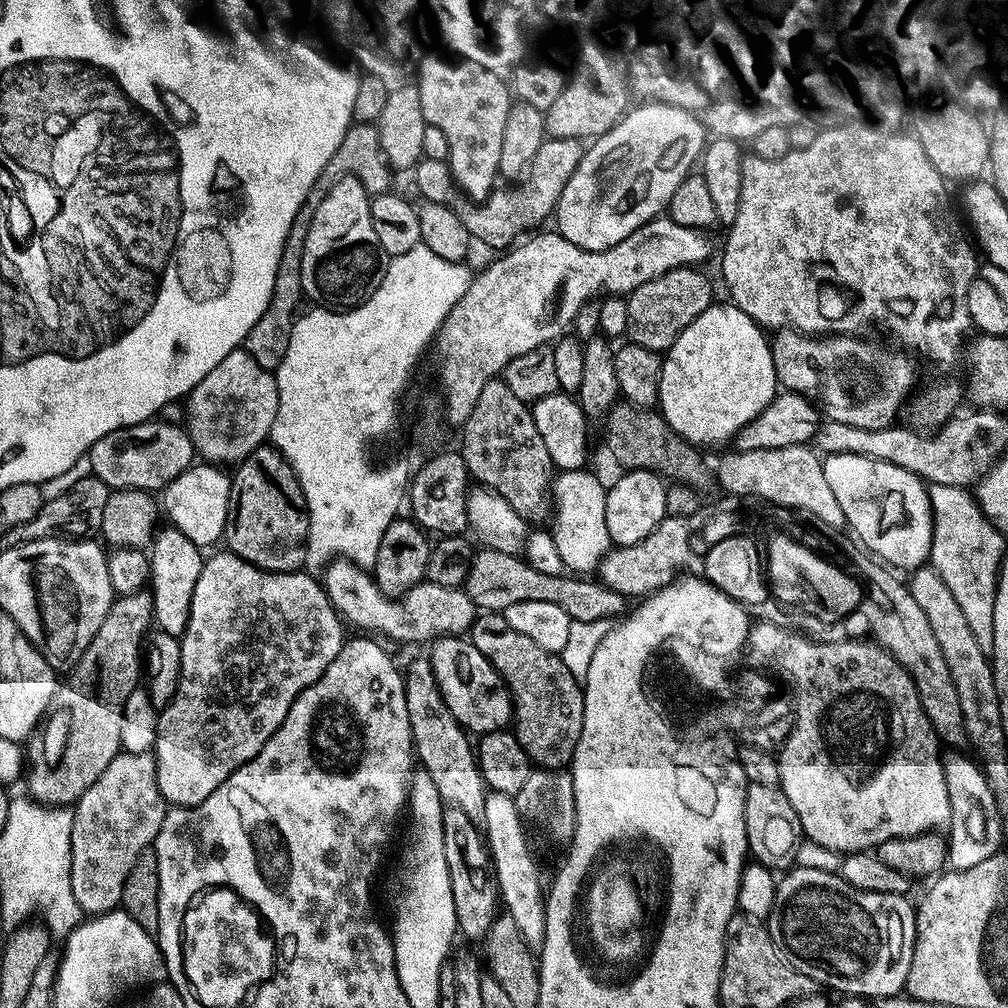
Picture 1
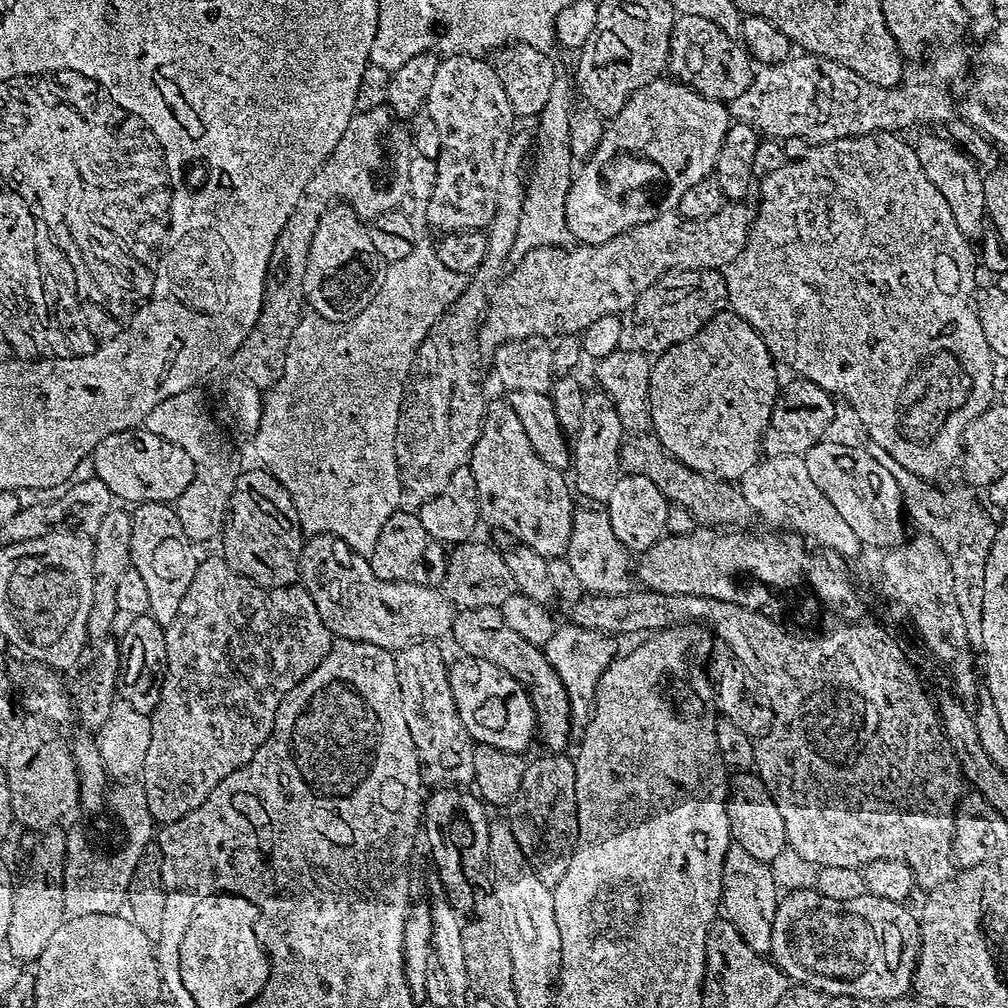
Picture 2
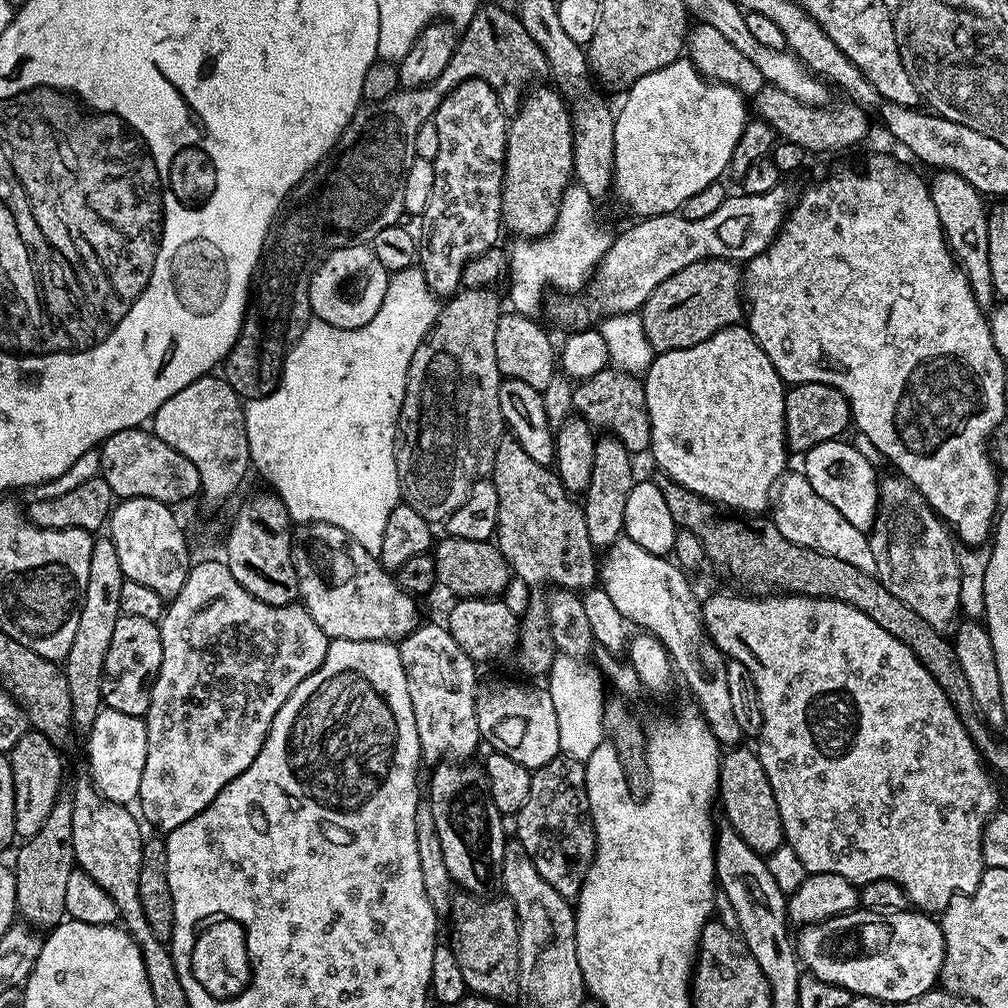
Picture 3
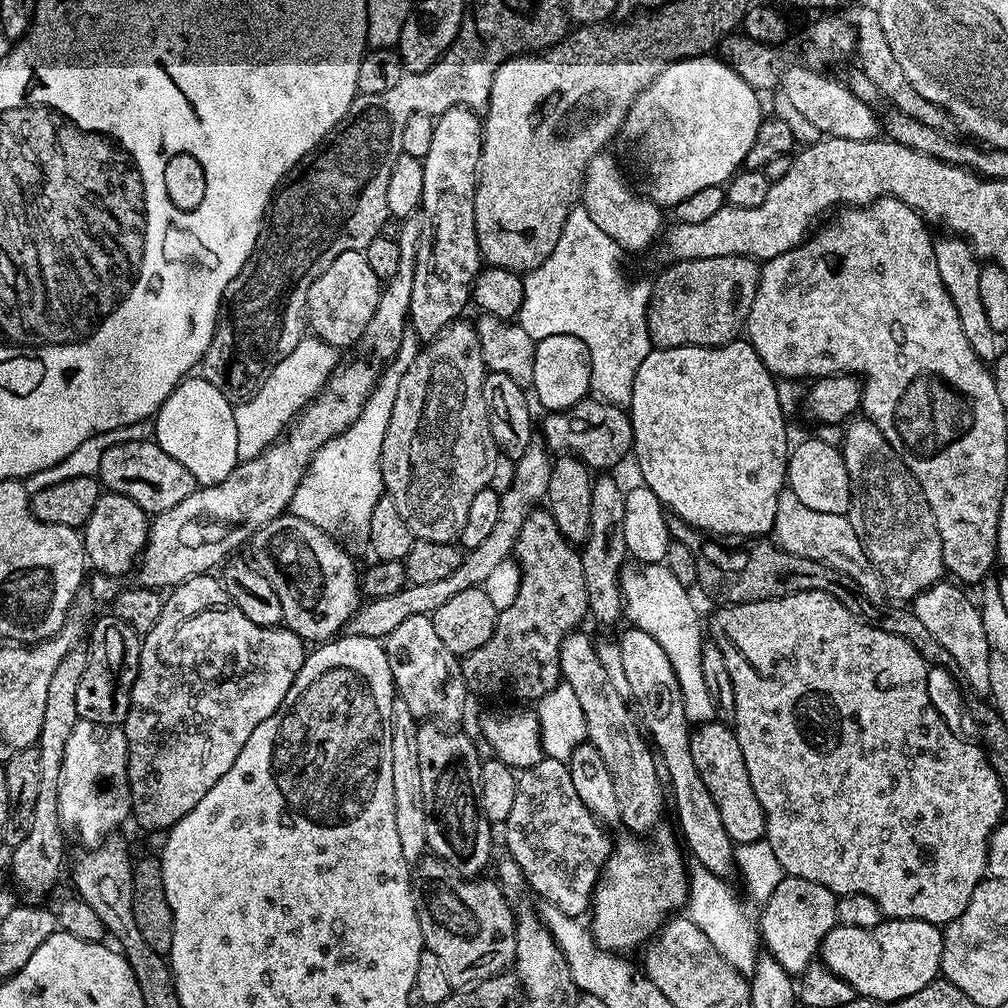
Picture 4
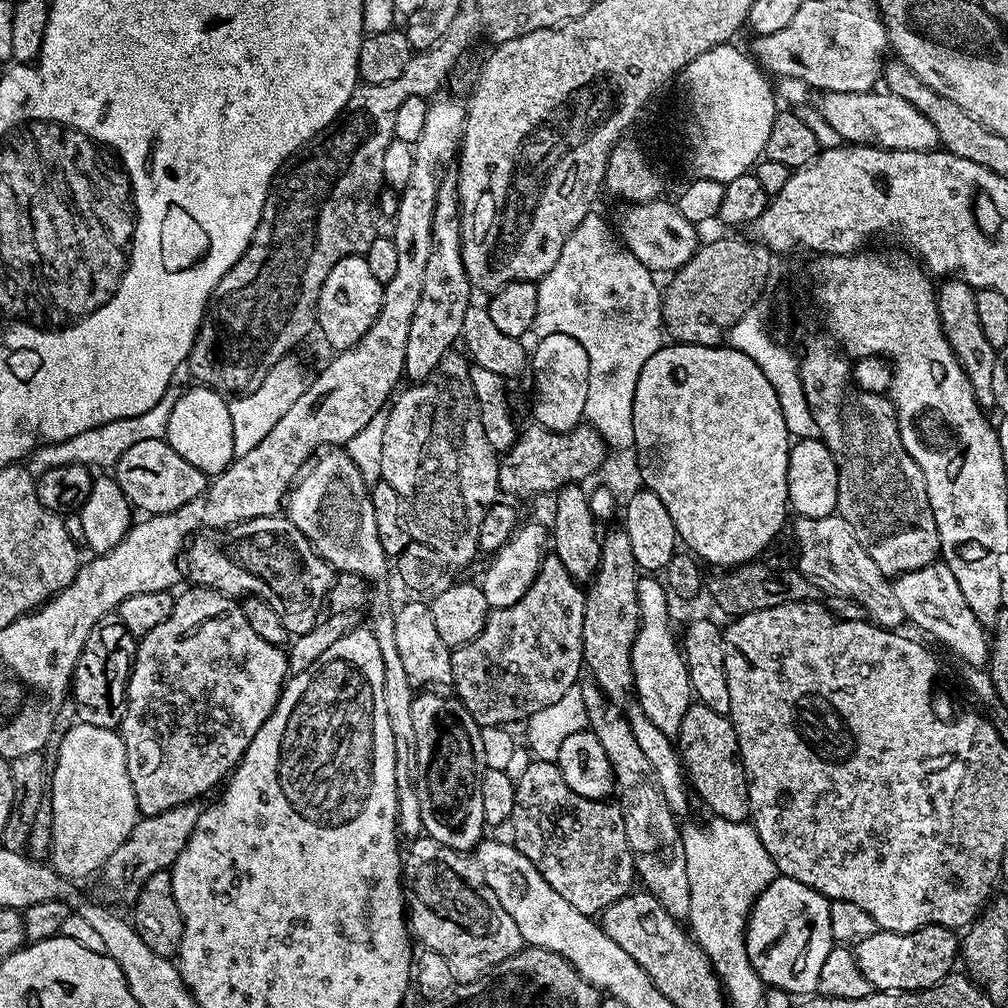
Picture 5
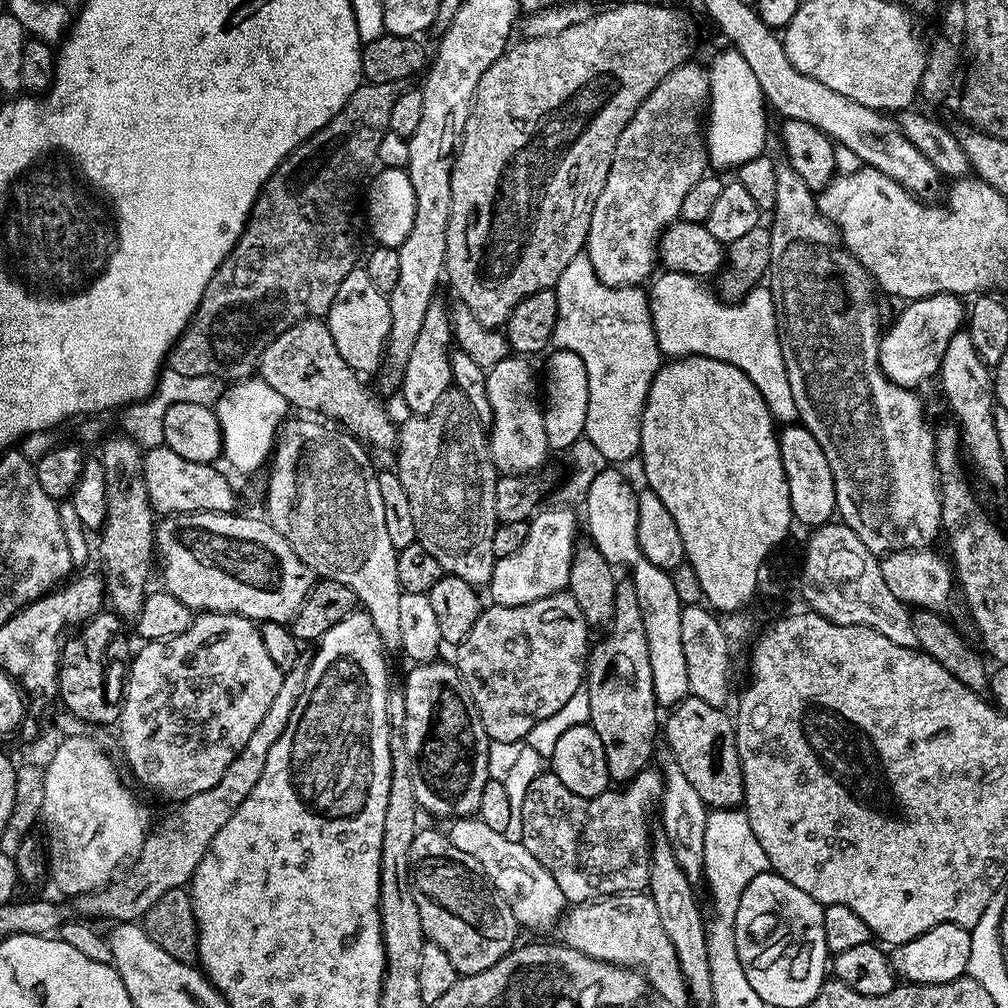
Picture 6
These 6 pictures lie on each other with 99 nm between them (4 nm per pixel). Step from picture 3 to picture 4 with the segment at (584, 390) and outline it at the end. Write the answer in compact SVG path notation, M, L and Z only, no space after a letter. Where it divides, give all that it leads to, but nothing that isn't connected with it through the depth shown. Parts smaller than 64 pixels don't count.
M585 398L568 411L549 411L544 417L548 448L556 454L575 454L589 469L612 470L619 460L627 456L629 459L633 451L632 418L619 404L610 404L603 398Z

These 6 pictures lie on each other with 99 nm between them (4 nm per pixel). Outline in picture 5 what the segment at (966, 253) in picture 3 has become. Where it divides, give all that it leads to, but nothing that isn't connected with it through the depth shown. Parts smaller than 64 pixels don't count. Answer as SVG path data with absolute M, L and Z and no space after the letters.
M948 278L939 285L936 305L940 311L940 325L966 378L970 378L970 386L974 390L976 401L981 408L991 409L994 405L994 386L990 386L990 381L994 378L994 358L998 350L990 346L990 342L986 342L986 334L982 334L982 322L978 322L976 292L961 279Z

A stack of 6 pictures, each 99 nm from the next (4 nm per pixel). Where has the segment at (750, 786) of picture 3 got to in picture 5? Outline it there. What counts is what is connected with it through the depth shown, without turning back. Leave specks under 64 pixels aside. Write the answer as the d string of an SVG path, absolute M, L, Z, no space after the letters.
M693 702L686 710L686 718L682 718L678 751L691 787L695 793L697 790L715 819L730 822L749 819L748 779L744 773L744 763L740 760L736 731L727 715L715 713L704 703Z

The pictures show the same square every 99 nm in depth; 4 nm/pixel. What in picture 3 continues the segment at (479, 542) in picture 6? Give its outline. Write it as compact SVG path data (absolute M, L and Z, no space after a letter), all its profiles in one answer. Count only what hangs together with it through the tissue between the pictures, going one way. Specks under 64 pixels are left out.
M464 288L457 291L456 295L447 297L445 304L448 305L445 308L443 305L437 311L432 328L424 336L418 350L414 350L414 358L408 367L404 401L400 407L400 422L396 442L396 469L400 479L400 494L403 503L409 504L418 515L429 522L447 521L448 516L454 514L454 510L458 510L458 506L462 506L462 502L468 498L473 484L491 473L492 459L496 456L496 446L502 436L502 433L500 433L500 430L502 431L502 419L499 408L499 386L502 377L494 354L494 334L496 333L496 324L502 315L502 309L500 309L500 300L494 293L495 291L486 288Z

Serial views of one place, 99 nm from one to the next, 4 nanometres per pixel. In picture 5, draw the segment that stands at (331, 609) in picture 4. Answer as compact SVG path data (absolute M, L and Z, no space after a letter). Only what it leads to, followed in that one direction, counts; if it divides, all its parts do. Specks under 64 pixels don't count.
M284 514L254 518L227 530L201 531L187 545L186 572L187 575L188 572L192 575L191 583L201 588L213 588L233 598L256 596L265 600L272 605L278 618L282 618L282 626L286 626L286 630L293 637L306 634L321 619L320 608L322 612L334 579L334 569L331 565L315 551L306 534L302 534Z

